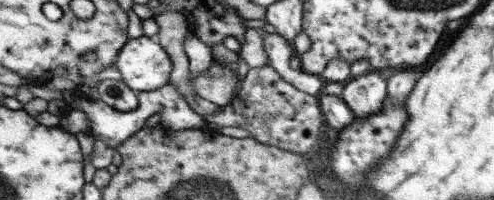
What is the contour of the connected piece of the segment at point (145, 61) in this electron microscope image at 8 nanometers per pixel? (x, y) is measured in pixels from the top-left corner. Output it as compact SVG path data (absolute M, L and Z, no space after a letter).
M144 35L128 39L113 64L133 92L159 90L170 79L172 63L163 47Z

